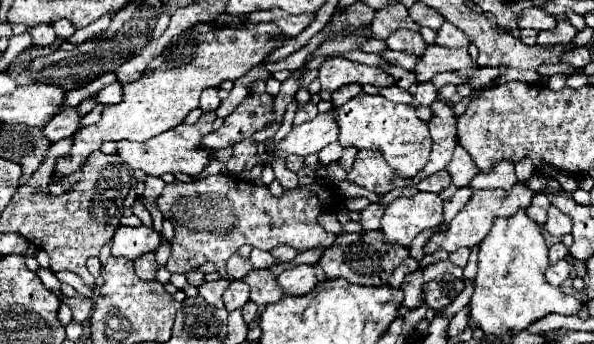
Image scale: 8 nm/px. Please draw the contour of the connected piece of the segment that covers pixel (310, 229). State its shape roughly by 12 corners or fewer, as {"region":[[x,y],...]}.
{"region":[[226,174],[166,184],[174,226],[166,268],[226,260],[242,244],[298,252],[336,234],[338,200],[318,182],[272,196]]}

